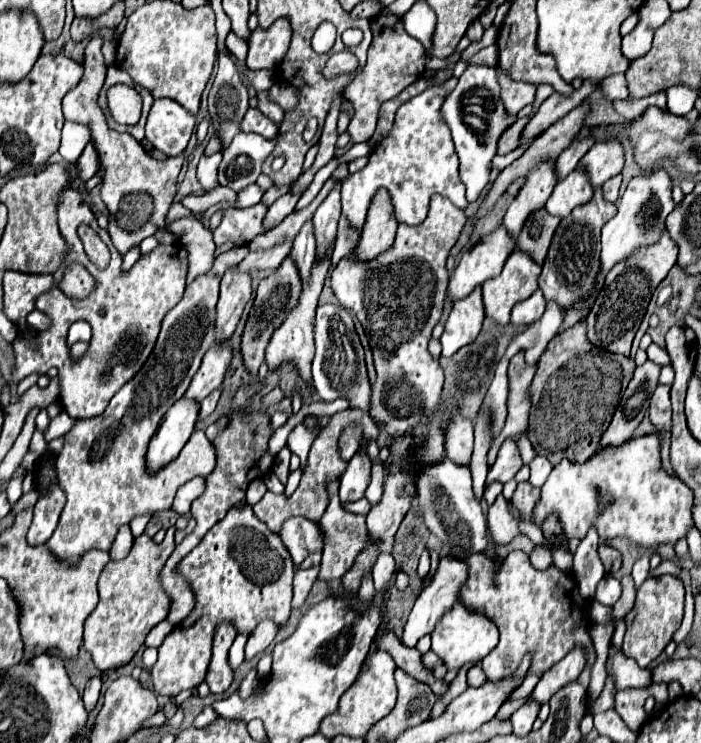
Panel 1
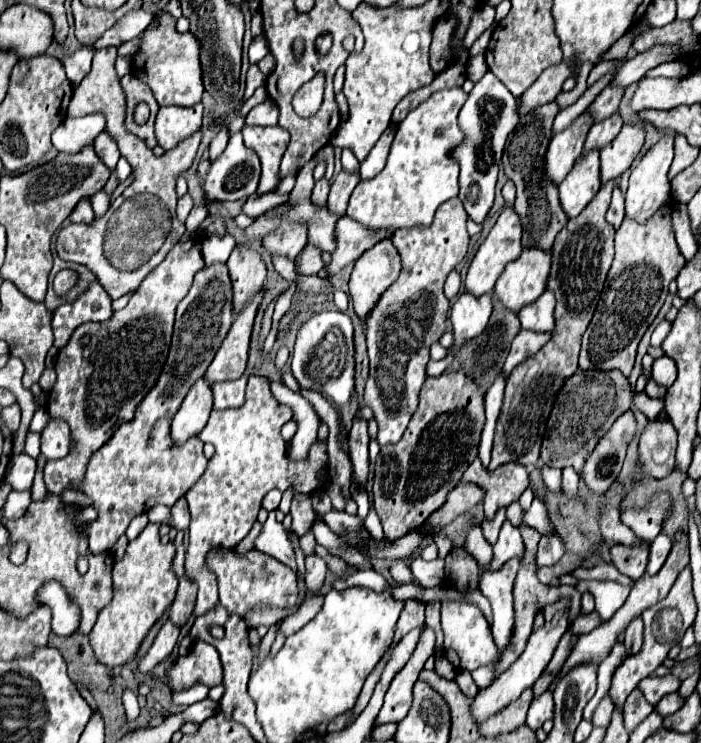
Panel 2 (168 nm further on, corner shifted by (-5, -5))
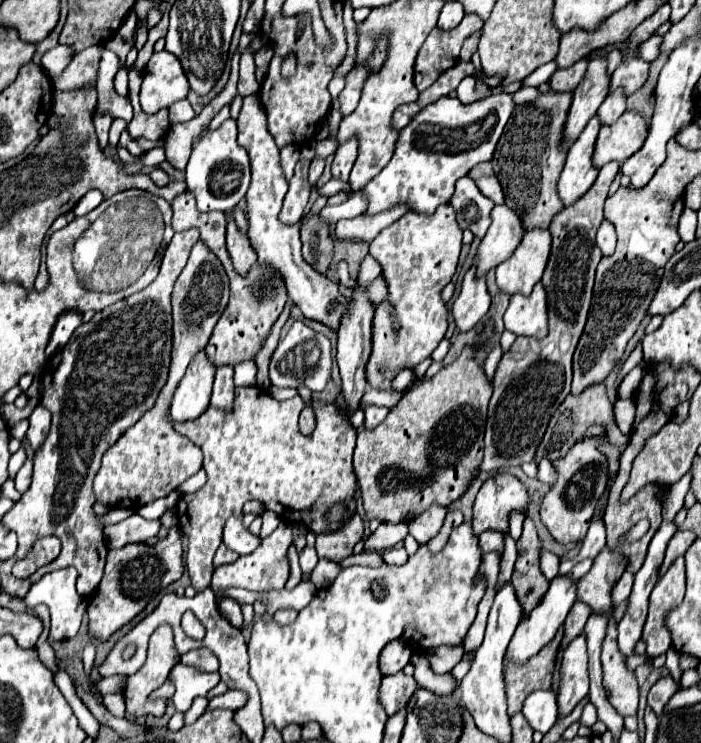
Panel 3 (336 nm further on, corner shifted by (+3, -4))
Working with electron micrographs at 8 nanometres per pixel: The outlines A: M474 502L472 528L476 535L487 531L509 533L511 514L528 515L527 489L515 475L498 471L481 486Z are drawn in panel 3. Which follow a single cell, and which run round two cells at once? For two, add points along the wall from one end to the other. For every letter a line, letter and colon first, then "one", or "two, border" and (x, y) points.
A: one

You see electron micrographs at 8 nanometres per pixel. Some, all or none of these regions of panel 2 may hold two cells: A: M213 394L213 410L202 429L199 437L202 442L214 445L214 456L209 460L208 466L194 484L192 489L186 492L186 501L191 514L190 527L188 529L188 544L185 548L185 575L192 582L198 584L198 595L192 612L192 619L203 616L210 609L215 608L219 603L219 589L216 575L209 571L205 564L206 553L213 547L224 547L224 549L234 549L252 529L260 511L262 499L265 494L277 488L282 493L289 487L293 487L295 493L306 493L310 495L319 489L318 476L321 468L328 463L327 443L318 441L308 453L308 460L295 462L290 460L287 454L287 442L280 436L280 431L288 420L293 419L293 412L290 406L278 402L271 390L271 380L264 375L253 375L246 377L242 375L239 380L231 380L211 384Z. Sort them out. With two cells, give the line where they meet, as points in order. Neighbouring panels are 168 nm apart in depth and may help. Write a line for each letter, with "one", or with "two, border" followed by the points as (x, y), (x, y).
A: two, border (248, 377), (242, 403), (233, 407), (213, 409)

